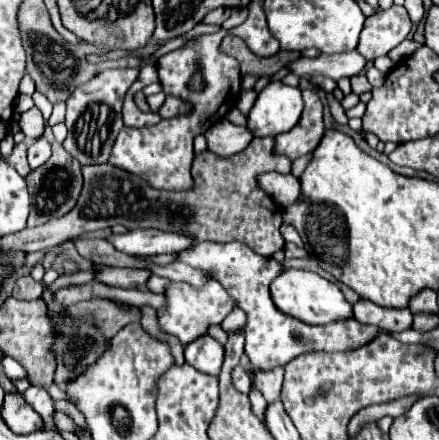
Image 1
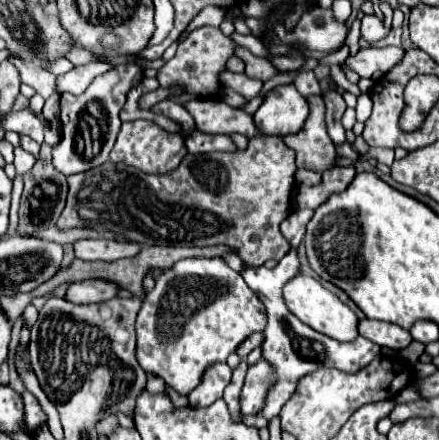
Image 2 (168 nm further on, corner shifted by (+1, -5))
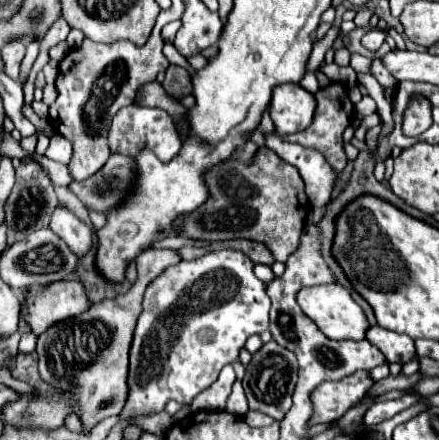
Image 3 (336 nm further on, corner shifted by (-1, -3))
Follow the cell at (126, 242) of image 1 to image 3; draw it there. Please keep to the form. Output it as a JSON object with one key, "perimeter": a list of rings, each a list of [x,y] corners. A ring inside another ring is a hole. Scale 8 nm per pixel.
{"perimeter":[[[59,204],[53,214],[51,214],[51,222],[49,228],[67,242],[67,246],[77,254],[83,256],[93,242],[93,236],[89,234],[89,226],[85,222],[81,222],[69,208],[65,208],[63,204]]]}

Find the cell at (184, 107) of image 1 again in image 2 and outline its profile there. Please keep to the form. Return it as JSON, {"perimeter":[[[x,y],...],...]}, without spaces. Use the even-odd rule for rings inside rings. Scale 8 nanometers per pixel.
{"perimeter":[[[189,100],[183,104],[195,120],[197,130],[205,134],[233,134],[241,132],[247,138],[257,136],[253,116],[239,108],[231,108],[223,100]]]}

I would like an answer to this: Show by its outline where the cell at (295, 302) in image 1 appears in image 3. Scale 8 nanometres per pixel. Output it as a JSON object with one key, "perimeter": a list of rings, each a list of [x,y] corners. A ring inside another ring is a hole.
{"perimeter":[[[325,284],[325,286],[309,286],[303,288],[297,294],[297,302],[301,306],[301,310],[319,326],[319,330],[323,334],[327,334],[331,340],[343,340],[343,338],[351,338],[351,340],[363,340],[365,332],[369,330],[369,320],[363,312],[363,308],[351,298],[349,290],[341,284]]]}

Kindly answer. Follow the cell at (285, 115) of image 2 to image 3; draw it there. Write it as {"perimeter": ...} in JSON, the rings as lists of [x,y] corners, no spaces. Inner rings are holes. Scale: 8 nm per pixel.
{"perimeter":[[[279,84],[273,92],[269,114],[279,136],[295,134],[307,128],[313,120],[317,100],[301,84]]]}

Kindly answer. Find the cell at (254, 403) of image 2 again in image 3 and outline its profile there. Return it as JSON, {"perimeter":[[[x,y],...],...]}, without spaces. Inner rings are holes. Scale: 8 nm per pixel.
{"perimeter":[[[275,340],[263,344],[247,364],[247,372],[243,378],[243,388],[249,400],[249,408],[265,412],[275,420],[283,420],[291,408],[291,394],[297,384],[297,370],[299,366],[297,366],[295,352],[279,346]]]}

